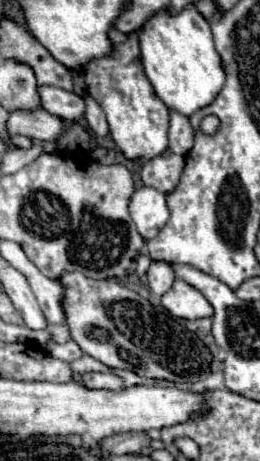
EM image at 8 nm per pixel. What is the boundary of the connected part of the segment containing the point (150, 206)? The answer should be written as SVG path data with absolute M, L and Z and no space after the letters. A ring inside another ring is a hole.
M142 185L132 193L128 209L138 227L138 233L144 239L152 239L170 217L166 207L166 195L148 185Z

